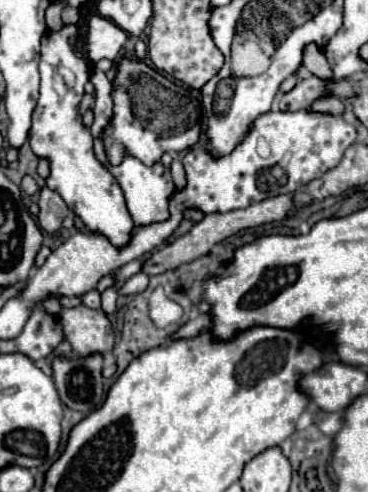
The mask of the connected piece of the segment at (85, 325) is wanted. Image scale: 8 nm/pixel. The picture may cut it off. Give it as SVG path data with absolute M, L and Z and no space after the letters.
M86 305L62 309L58 321L64 329L66 339L72 343L72 351L76 351L80 357L112 351L114 331L102 311L88 309Z

